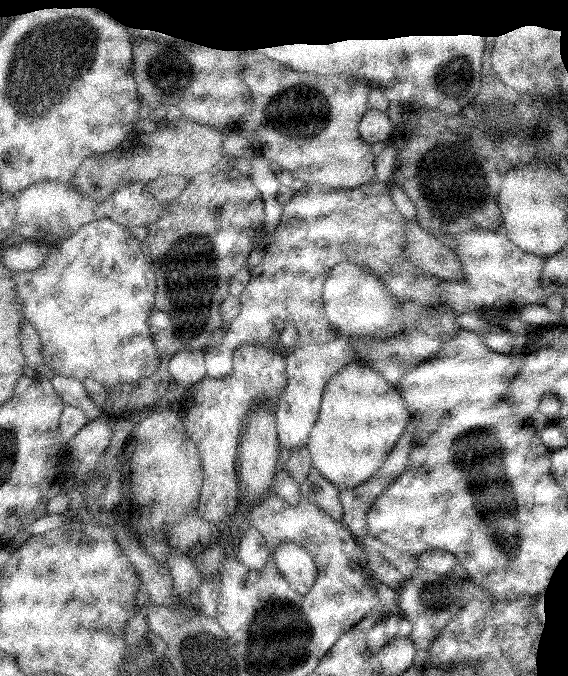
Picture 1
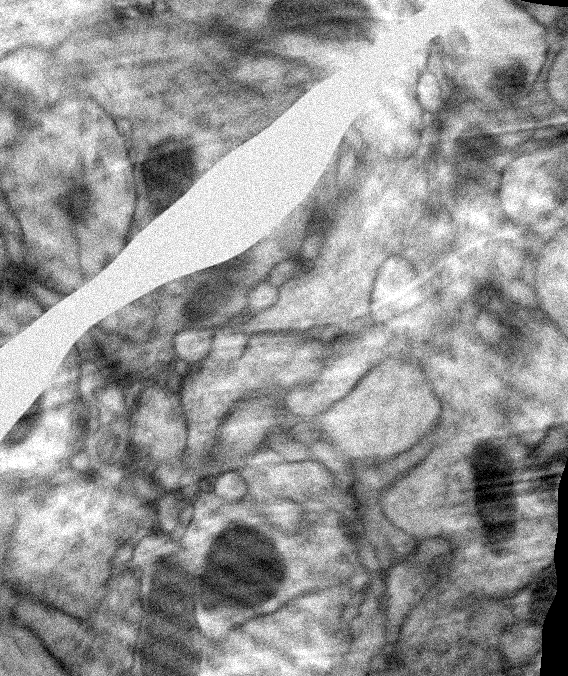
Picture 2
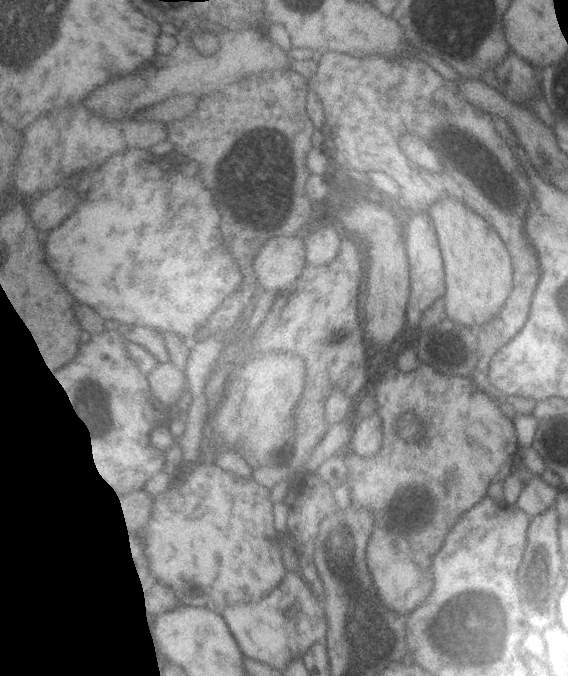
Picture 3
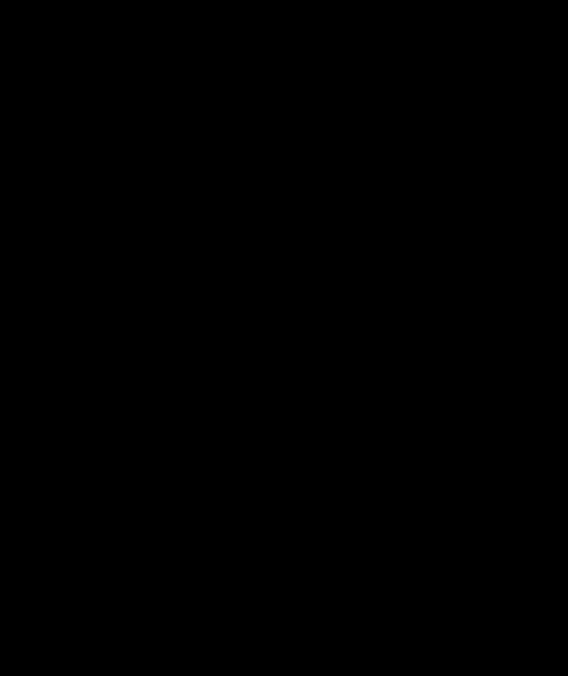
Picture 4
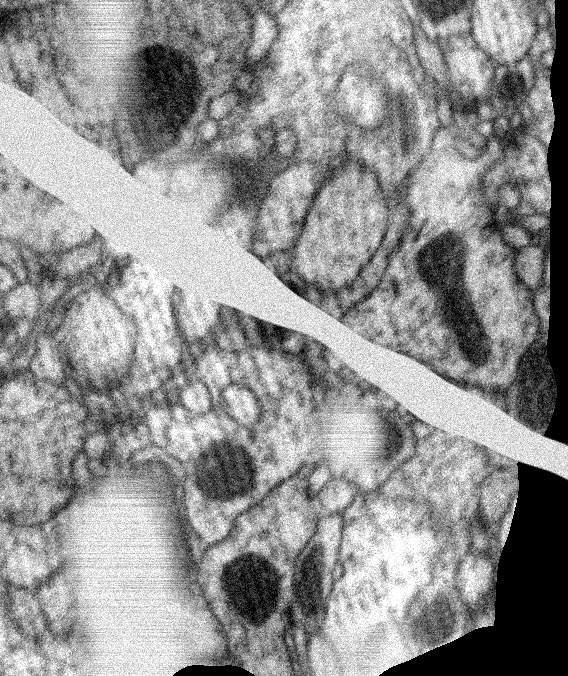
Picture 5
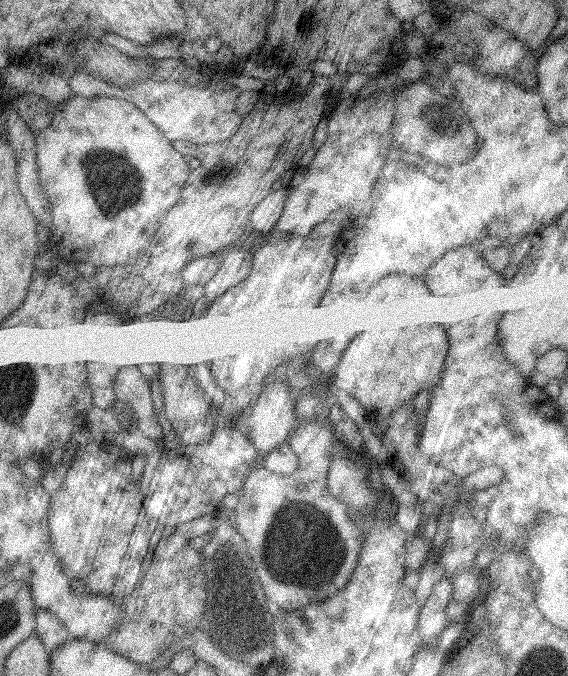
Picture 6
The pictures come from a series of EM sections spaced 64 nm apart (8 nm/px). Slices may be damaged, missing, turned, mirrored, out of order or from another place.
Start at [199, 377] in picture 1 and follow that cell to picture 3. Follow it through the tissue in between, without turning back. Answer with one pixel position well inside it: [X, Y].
[283, 261]

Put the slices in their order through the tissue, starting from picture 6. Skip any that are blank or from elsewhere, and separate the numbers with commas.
6, 2, 1, 5, 3

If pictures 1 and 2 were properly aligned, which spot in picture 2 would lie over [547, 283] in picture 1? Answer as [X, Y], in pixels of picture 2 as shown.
[521, 253]

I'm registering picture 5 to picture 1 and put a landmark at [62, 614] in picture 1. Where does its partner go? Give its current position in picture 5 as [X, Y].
[10, 453]

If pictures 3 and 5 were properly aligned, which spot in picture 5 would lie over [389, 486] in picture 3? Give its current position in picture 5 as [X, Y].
[215, 445]

